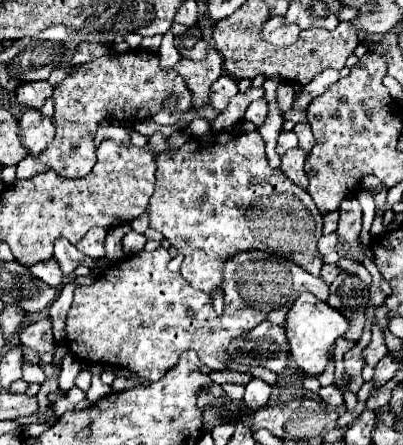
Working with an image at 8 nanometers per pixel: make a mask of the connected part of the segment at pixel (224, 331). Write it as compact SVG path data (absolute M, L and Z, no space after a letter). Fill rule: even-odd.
M163 246L153 252L137 252L107 268L105 274L97 278L91 286L77 286L75 300L65 320L65 342L71 354L79 362L125 368L135 376L145 378L147 382L157 382L167 374L167 370L171 370L177 364L179 354L183 350L195 350L201 362L211 370L227 370L227 364L233 362L231 354L227 352L227 346L231 344L233 338L239 338L241 334L253 330L253 326L257 326L263 320L271 320L273 324L283 324L289 308L293 306L293 302L301 292L311 292L323 302L329 296L329 286L321 278L311 276L309 272L301 270L297 264L285 260L283 256L251 250L251 252L241 252L225 263L223 290L227 300L227 312L223 316L217 316L213 312L209 294L201 290L193 290L193 286L189 286L179 272L171 272L167 268L169 260L171 256Z

